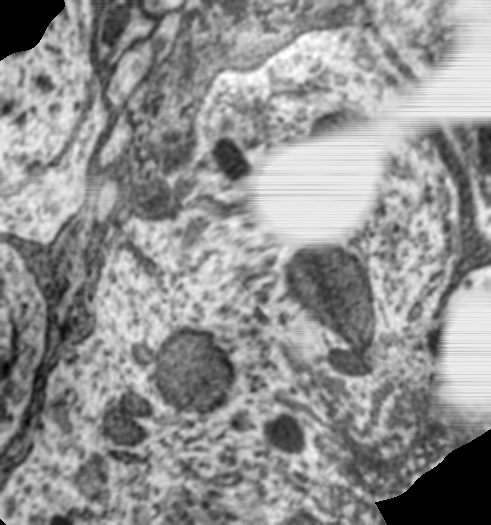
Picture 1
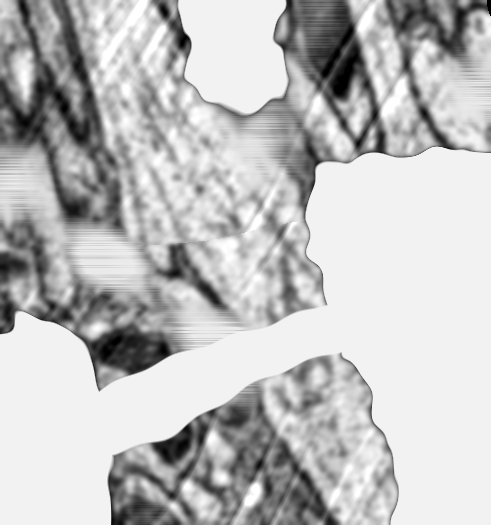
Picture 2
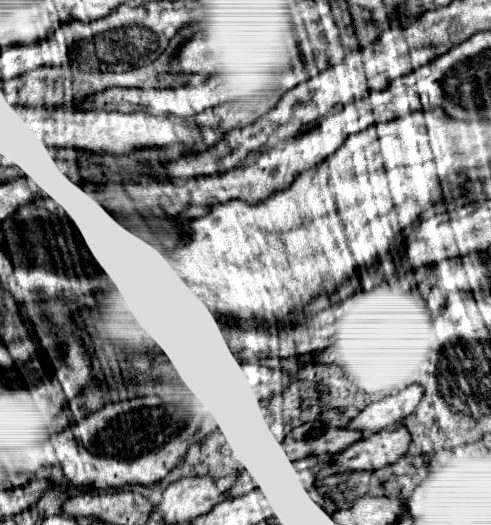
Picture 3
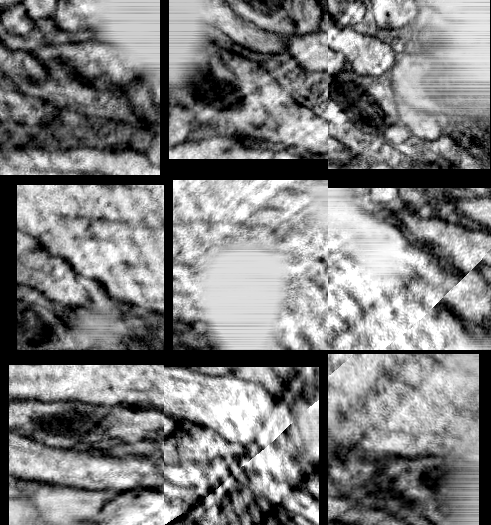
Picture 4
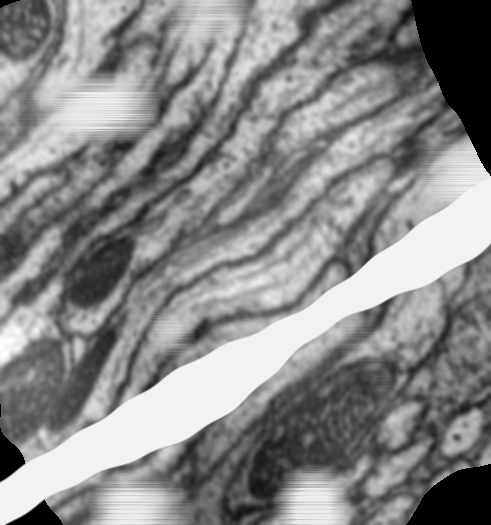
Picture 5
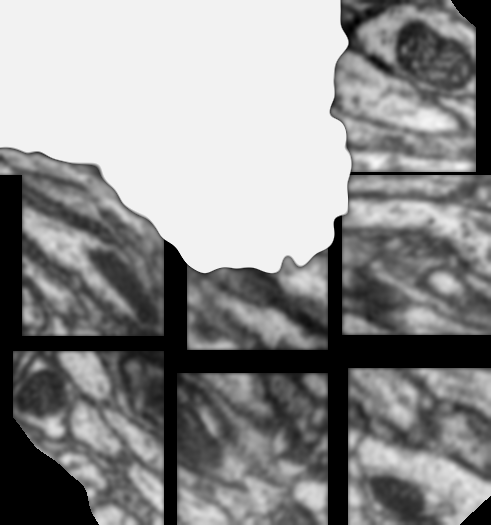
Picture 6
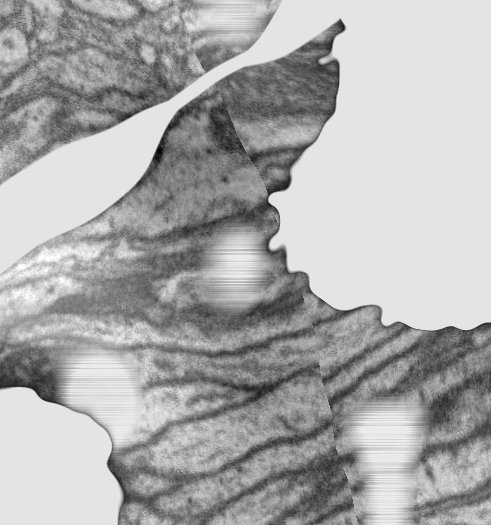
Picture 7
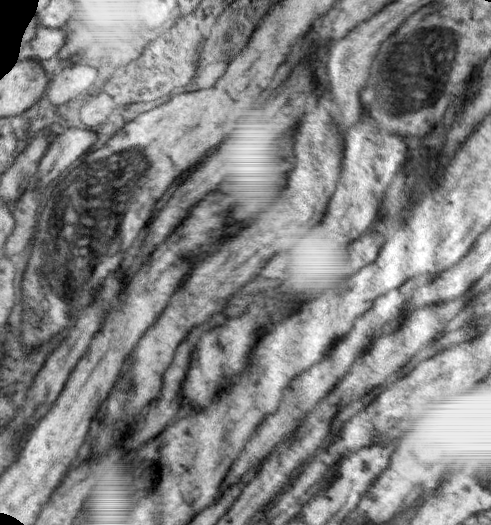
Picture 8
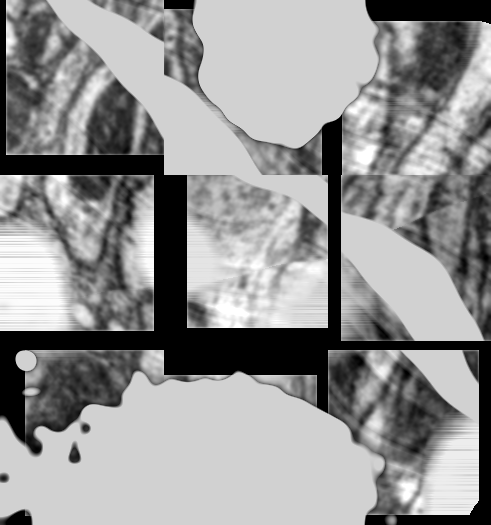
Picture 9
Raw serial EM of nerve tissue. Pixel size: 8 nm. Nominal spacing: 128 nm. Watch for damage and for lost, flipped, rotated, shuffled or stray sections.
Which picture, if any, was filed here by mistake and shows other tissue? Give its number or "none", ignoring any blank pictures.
1

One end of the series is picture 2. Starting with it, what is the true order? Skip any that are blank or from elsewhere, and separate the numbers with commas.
2, 4, 9, 3, 6, 5, 8, 7

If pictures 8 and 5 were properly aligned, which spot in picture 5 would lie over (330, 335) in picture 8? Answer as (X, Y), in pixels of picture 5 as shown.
(159, 174)

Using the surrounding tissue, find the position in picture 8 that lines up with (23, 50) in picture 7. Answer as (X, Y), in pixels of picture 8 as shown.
(150, 29)

